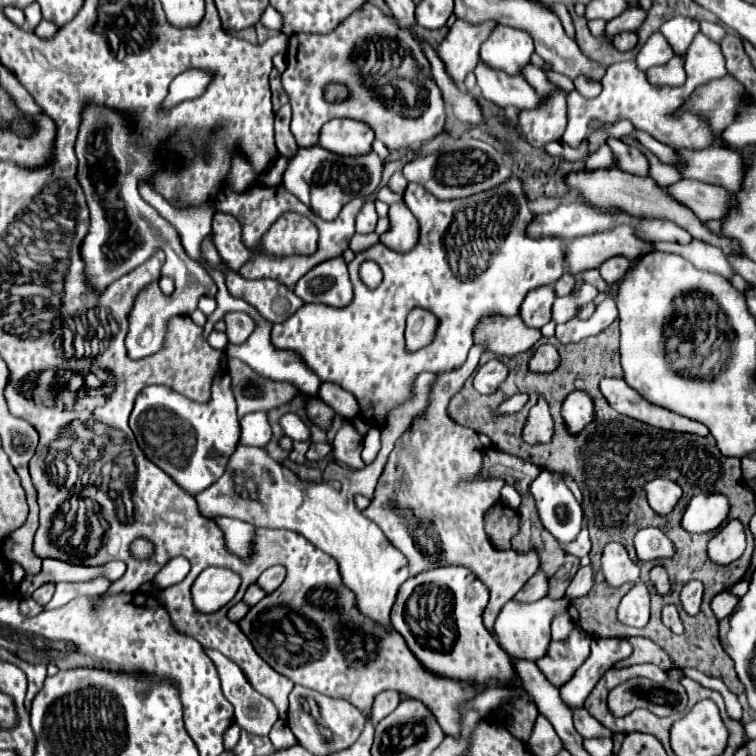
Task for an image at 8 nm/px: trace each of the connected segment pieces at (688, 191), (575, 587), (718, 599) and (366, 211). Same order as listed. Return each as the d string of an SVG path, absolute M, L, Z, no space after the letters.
M679 179L665 187L677 199L677 203L685 203L701 221L705 219L721 219L727 207L733 203L729 191L717 185L701 183L695 179Z
M590 565L580 567L570 582L565 597L574 599L586 595L593 586L594 579L594 573Z
M723 591L711 599L711 609L716 614L717 619L721 620L731 614L737 601L739 601L739 597L731 595L729 591Z
M365 201L363 209L357 213L357 233L371 233L377 225L377 213L373 201Z

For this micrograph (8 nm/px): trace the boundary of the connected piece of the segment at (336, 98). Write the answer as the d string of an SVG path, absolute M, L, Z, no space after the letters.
M329 83L329 87L325 87L325 101L343 103L345 99L349 99L349 89L343 83Z

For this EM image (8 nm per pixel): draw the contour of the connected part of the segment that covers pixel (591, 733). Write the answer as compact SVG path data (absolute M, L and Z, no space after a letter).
M575 709L573 711L573 721L575 721L575 729L585 737L591 739L595 737L608 737L613 736L605 725L601 725L593 715L589 715L585 709Z

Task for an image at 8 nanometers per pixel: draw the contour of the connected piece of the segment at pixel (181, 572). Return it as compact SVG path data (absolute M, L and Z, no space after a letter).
M175 557L175 559L171 559L157 575L155 575L155 579L153 579L153 583L157 583L157 587L161 587L161 589L165 589L165 587L169 587L169 585L175 585L175 583L179 583L179 581L183 581L185 579L185 575L189 573L189 561L185 559L185 557Z

